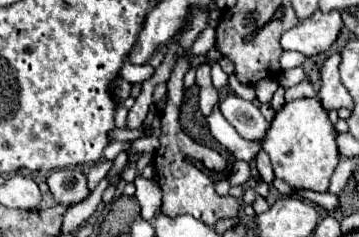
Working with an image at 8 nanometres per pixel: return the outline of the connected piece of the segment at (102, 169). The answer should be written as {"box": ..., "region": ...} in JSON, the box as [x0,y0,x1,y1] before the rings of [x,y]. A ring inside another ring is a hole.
{"box":[87,161,113,191],"region":[[[99,161],[99,163],[95,163],[91,169],[89,169],[89,173],[87,173],[87,181],[89,181],[89,185],[91,185],[91,191],[95,189],[95,185],[109,173],[109,169],[113,167],[113,161]]]}

